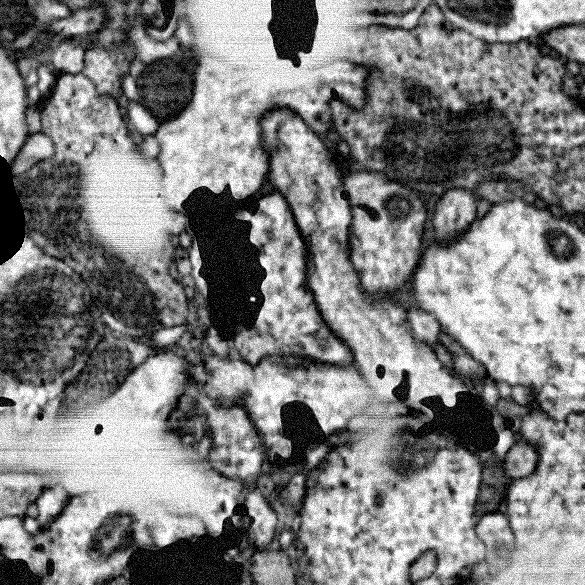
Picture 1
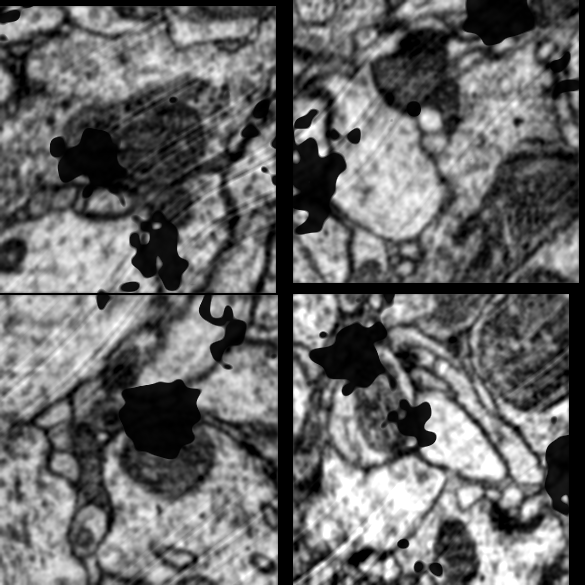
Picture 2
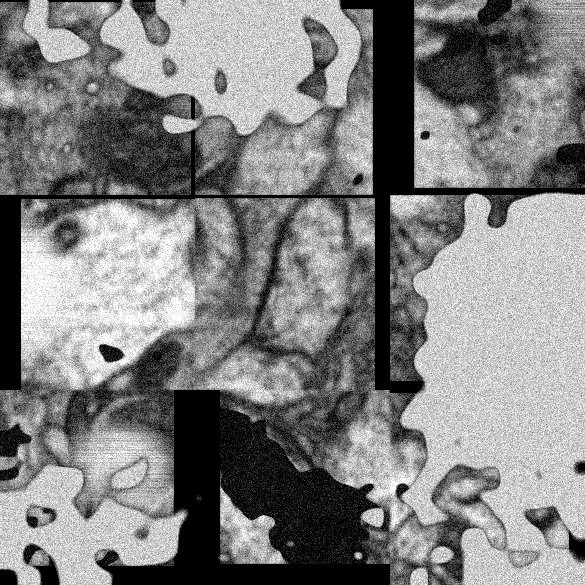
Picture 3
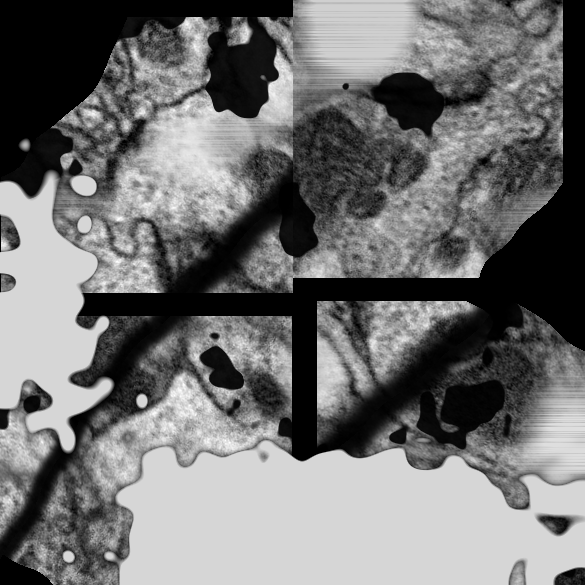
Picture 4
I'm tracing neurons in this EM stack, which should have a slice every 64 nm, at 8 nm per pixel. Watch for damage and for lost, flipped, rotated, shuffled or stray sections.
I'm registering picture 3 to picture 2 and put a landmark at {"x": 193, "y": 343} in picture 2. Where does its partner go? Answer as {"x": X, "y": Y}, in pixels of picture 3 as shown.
{"x": 195, "y": 350}

